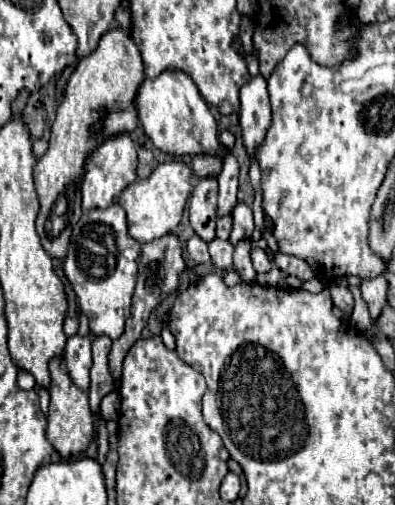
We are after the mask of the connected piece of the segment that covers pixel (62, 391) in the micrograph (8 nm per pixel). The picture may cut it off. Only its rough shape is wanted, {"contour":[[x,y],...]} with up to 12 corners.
{"contour":[[51,359],[47,439],[67,457],[83,453],[95,429],[85,391]]}

